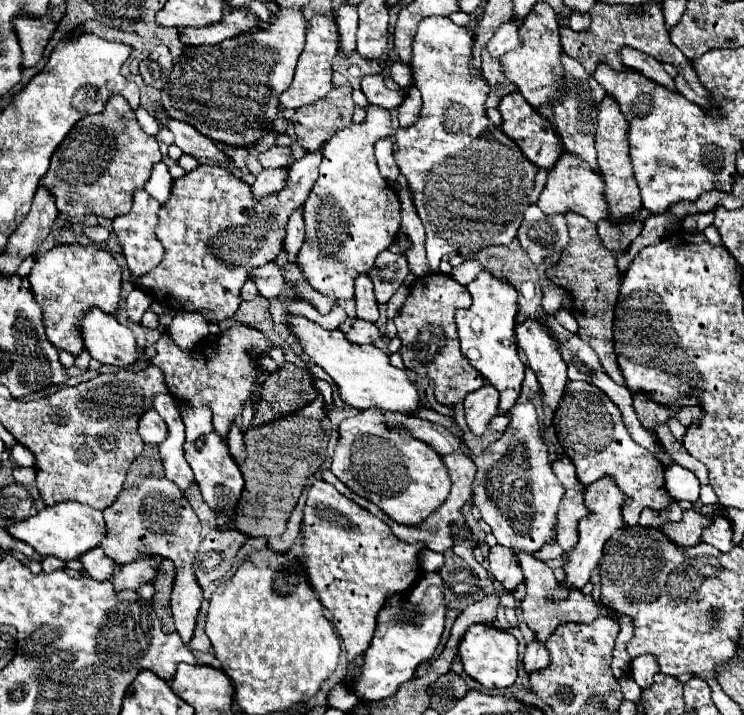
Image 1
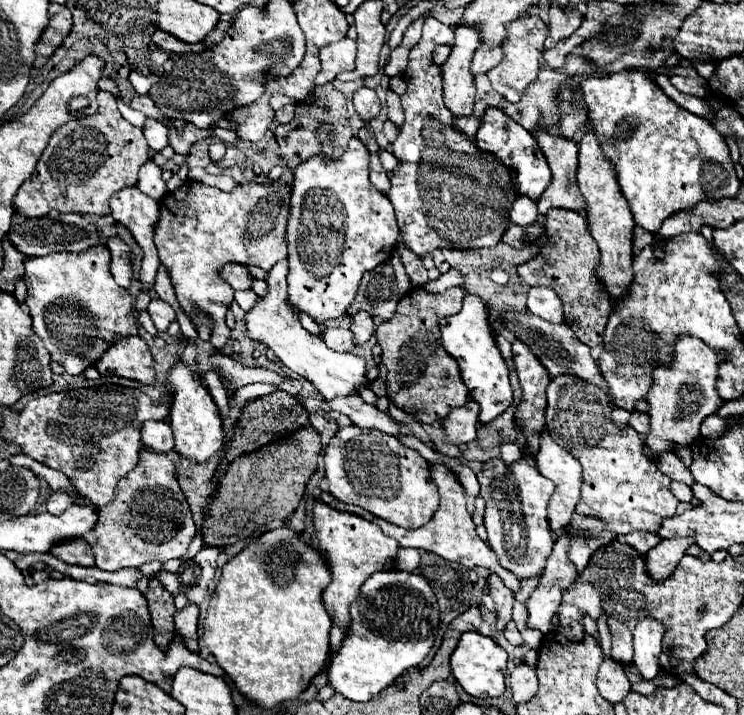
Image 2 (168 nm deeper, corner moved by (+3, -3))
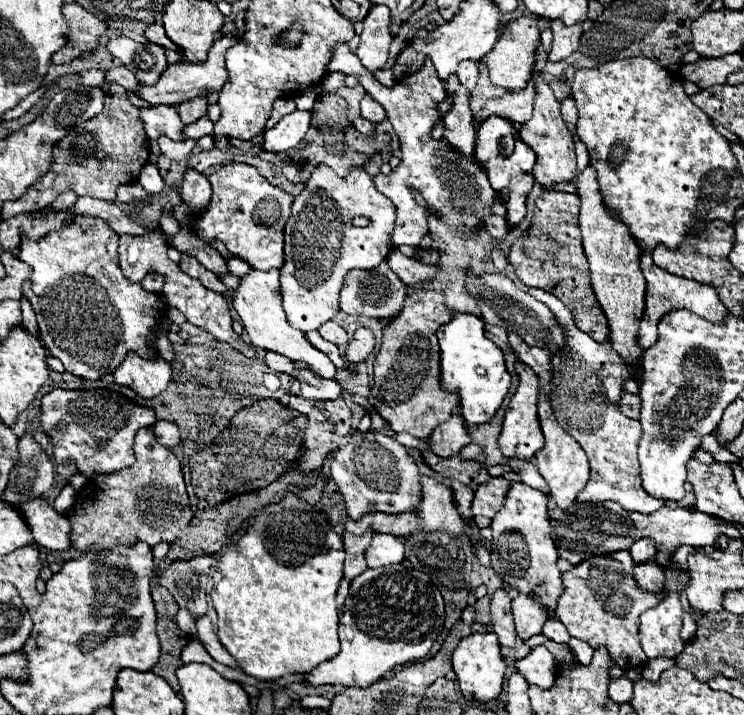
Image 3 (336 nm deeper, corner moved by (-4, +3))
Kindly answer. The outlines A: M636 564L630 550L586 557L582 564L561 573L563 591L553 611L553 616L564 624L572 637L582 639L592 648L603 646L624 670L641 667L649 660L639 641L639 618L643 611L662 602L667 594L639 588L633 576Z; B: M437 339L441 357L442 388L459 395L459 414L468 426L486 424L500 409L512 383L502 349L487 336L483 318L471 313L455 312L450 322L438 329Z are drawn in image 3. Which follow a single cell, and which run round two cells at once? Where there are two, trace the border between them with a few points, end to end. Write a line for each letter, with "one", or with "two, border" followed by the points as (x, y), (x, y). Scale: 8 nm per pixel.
A: one
B: one

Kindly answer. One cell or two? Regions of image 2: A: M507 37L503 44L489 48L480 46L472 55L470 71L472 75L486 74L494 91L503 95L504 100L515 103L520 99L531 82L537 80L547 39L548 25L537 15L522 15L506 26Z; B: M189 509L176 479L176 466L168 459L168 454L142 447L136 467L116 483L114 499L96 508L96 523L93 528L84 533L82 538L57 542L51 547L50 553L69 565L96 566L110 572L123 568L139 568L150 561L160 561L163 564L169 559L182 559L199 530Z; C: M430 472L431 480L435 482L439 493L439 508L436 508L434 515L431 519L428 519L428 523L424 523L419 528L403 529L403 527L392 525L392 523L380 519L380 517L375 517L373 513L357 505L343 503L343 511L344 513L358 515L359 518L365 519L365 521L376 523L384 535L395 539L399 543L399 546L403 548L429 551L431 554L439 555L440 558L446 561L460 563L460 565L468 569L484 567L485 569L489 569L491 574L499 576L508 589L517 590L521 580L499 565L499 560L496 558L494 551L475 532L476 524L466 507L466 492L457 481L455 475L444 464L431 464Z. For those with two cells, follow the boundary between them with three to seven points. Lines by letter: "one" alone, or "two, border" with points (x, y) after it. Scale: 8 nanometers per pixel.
A: two, border (501, 45), (501, 58), (495, 66), (485, 73)
B: two, border (81, 538), (90, 547), (95, 565)
C: one

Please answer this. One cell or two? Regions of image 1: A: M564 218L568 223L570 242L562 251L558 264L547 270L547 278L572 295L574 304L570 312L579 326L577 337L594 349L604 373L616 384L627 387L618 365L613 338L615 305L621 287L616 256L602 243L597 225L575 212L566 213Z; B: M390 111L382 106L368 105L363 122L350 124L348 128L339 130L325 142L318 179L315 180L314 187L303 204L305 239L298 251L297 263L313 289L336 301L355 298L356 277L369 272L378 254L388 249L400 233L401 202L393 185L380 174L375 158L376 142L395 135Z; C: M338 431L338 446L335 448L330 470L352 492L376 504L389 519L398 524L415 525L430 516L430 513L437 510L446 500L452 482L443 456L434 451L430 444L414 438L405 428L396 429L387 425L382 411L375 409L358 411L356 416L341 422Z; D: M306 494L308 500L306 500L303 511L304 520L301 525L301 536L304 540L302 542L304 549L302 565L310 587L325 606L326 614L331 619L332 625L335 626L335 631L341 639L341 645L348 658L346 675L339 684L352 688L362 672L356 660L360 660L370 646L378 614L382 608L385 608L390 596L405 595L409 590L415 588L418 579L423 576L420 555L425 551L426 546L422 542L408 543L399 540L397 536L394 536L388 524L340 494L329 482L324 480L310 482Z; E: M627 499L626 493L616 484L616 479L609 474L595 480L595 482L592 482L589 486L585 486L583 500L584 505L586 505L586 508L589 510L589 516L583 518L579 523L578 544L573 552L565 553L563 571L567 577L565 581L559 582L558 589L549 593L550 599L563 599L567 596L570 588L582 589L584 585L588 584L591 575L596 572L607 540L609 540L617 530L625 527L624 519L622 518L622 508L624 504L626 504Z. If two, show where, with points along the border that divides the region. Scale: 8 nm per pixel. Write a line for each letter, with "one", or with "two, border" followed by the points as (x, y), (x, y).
A: one
B: one
C: one
D: one
E: one

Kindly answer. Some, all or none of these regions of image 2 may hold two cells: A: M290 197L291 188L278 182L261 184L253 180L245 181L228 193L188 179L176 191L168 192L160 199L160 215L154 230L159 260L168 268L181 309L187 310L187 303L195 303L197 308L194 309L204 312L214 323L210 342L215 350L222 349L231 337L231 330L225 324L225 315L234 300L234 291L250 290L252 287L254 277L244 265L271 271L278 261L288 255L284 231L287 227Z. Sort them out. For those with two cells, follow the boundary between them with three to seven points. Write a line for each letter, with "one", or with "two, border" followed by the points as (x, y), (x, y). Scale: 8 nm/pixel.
A: two, border (244, 264), (226, 262), (218, 270), (218, 276), (234, 290)

